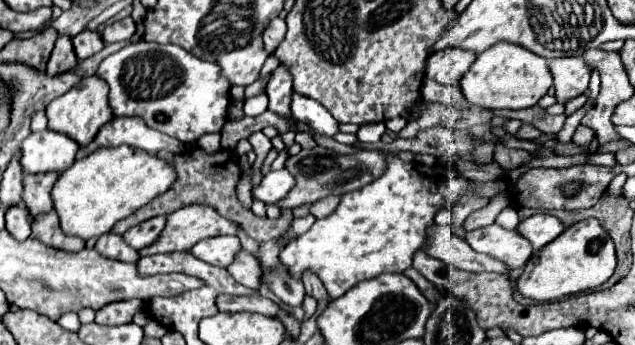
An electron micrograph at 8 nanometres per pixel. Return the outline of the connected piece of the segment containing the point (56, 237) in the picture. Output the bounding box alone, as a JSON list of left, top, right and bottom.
[32,210,86,252]

